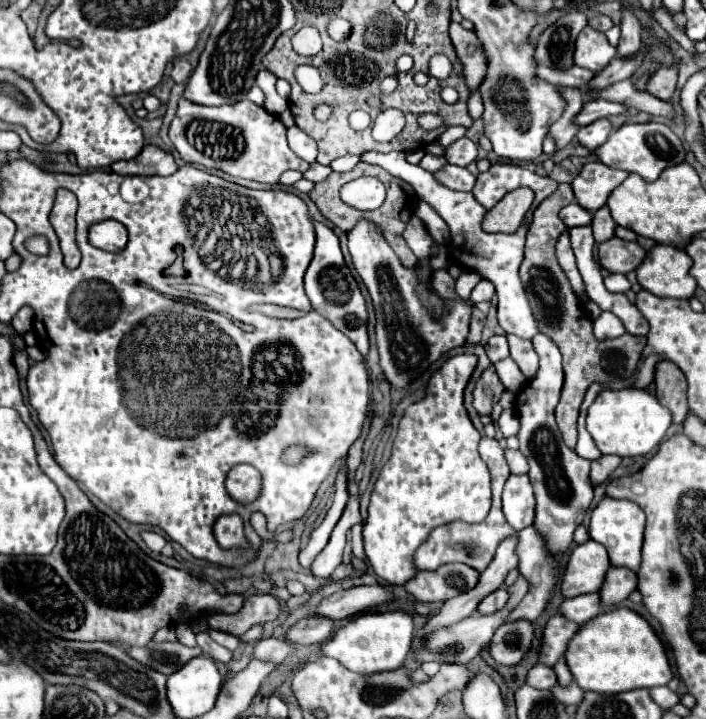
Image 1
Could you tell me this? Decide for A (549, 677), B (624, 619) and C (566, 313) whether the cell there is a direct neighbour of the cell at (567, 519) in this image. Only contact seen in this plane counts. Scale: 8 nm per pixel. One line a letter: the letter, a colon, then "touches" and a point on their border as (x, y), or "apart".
A: apart
B: apart
C: touches (561, 388)

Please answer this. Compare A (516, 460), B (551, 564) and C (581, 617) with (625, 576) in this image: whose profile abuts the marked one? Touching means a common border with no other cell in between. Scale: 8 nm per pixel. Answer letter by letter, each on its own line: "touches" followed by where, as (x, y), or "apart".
A: apart
B: apart
C: touches (601, 600)

